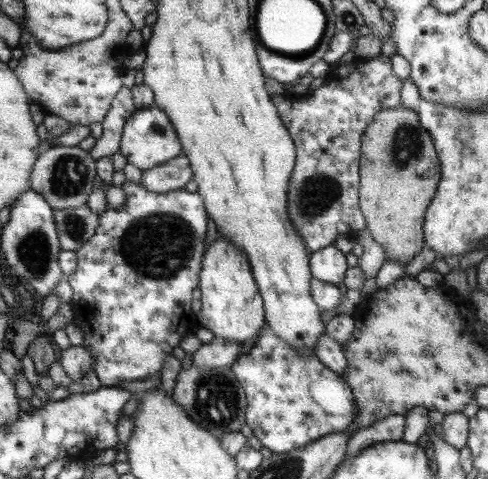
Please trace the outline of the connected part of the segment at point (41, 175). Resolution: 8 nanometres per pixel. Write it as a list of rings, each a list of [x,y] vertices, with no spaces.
[[[53,146],[45,148],[36,160],[30,190],[39,194],[51,210],[61,210],[86,204],[86,197],[98,185],[98,181],[95,160],[89,156],[86,147]]]

